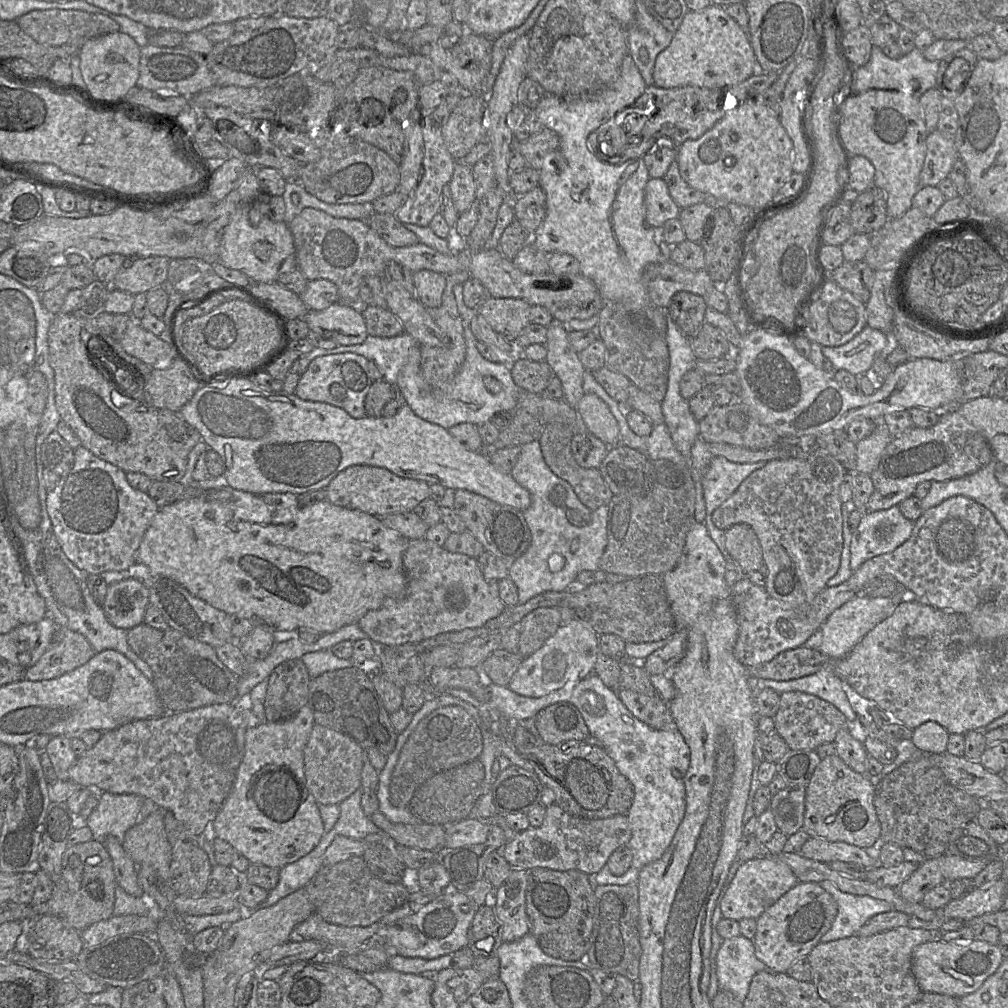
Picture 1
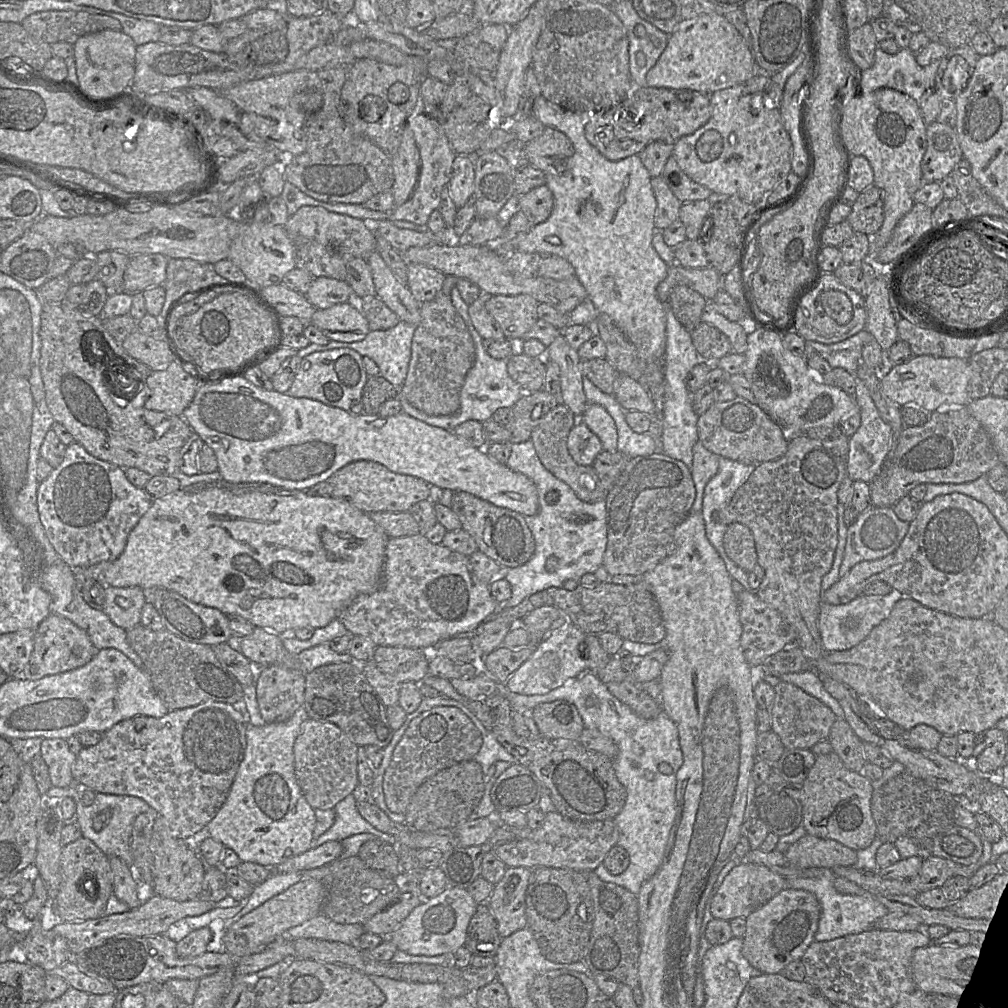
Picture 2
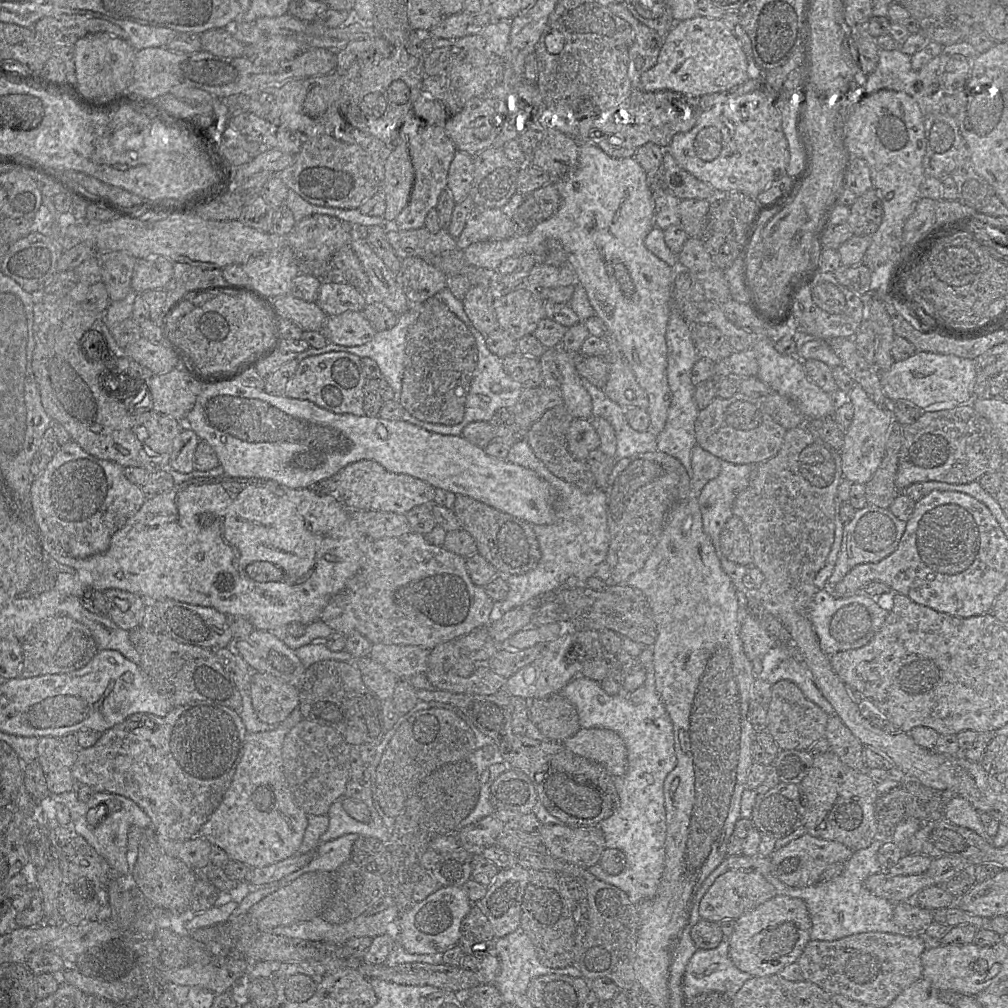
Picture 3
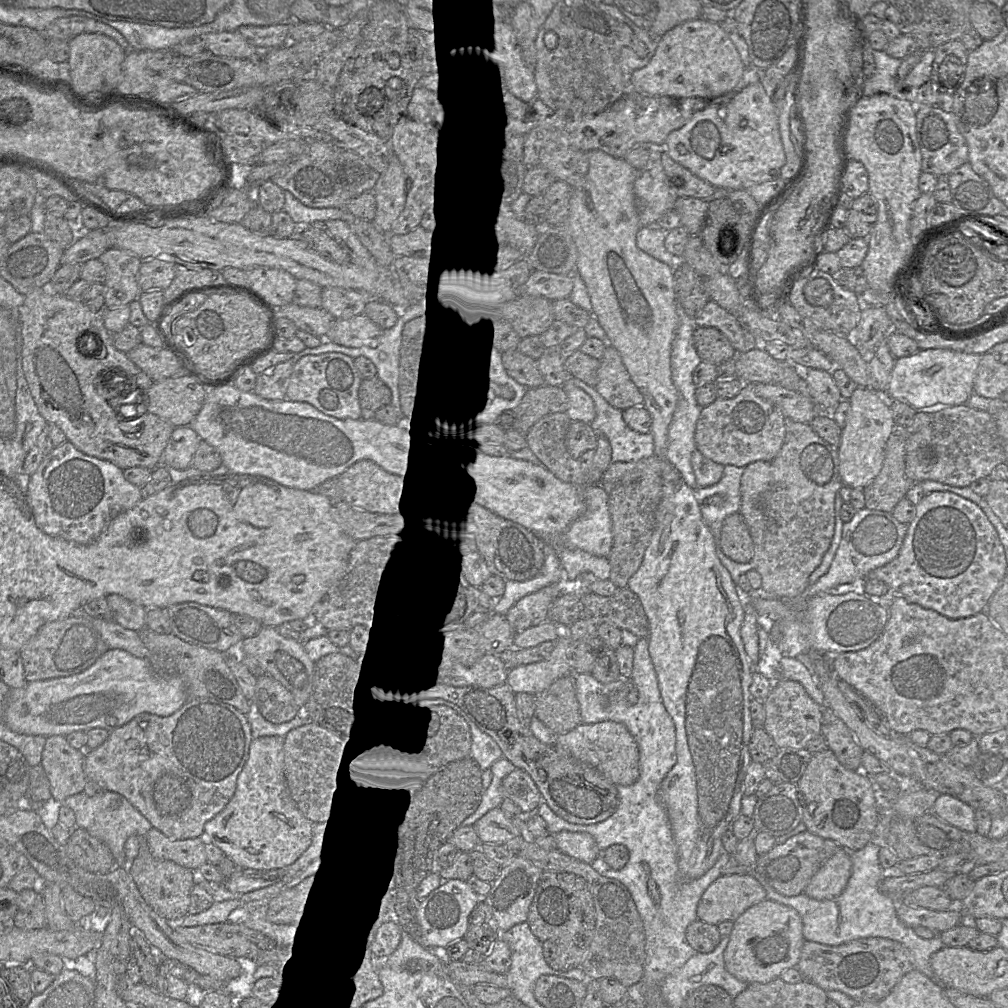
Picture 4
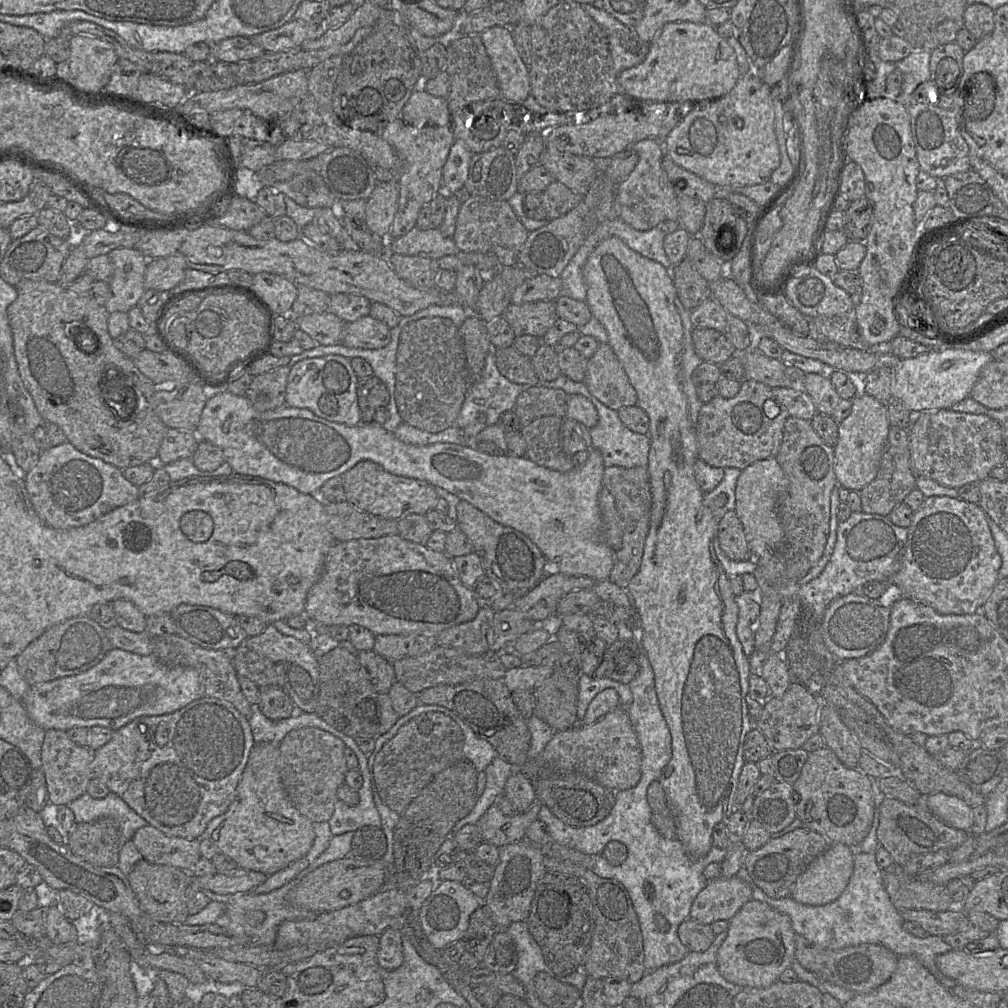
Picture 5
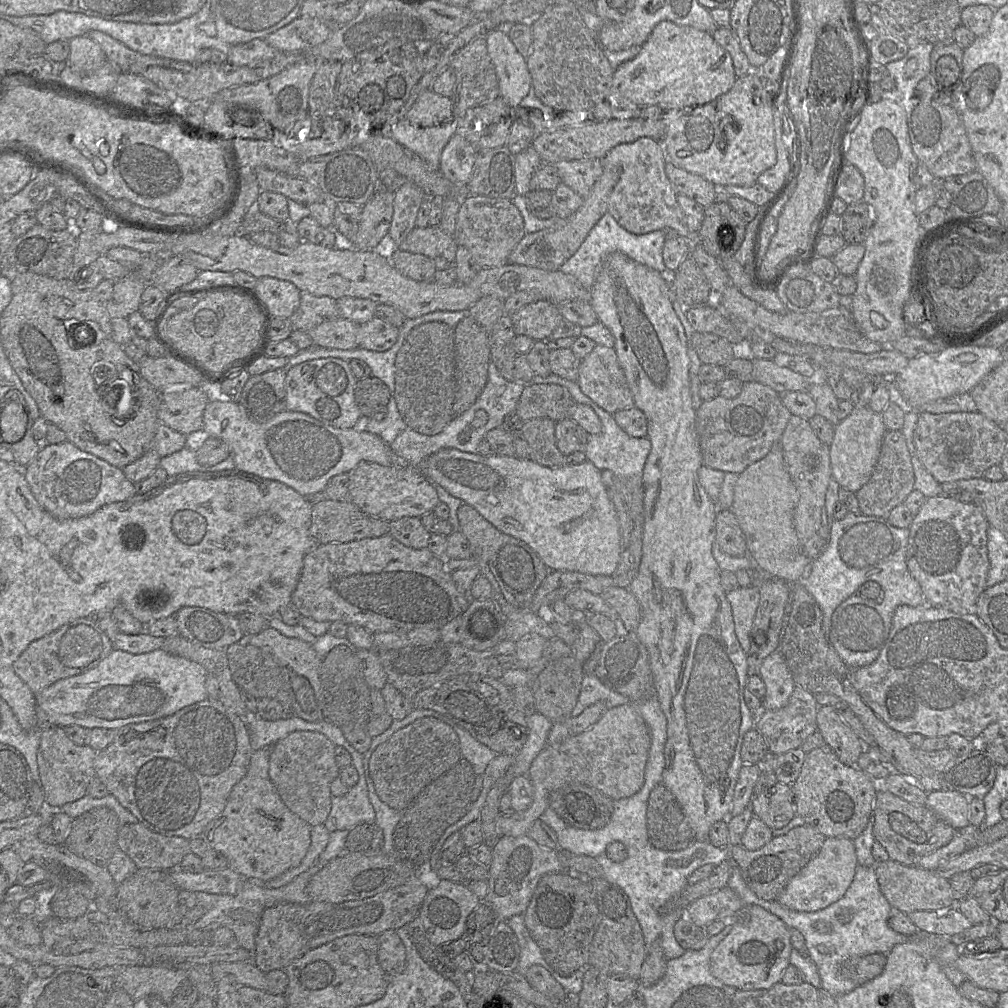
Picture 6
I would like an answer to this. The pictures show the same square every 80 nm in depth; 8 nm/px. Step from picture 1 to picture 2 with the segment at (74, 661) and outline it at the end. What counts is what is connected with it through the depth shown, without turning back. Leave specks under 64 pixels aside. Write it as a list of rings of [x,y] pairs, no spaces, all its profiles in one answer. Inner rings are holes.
[[[50,614],[36,628],[33,652],[21,672],[21,678],[38,680],[48,675],[74,670],[90,662],[97,651],[86,631],[63,616]]]

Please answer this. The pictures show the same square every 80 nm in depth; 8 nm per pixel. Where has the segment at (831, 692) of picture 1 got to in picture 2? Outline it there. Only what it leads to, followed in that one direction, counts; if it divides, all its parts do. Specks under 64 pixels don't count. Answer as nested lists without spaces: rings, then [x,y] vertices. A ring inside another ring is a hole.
[[[814,671],[788,673],[780,677],[767,675],[764,680],[775,687],[780,681],[792,683],[805,693],[817,698],[828,706],[837,718],[844,719],[844,711],[839,702],[824,688],[821,677]]]

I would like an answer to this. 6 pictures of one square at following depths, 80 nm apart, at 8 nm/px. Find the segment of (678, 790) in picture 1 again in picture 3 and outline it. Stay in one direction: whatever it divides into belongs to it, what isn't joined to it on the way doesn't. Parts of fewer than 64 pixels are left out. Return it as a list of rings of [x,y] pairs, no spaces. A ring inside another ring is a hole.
[[[646,647],[638,656],[637,662],[645,669],[646,678],[643,685],[630,694],[622,689],[618,695],[608,695],[599,682],[584,676],[575,676],[559,692],[576,707],[579,724],[582,728],[610,729],[622,738],[626,746],[628,758],[626,773],[614,777],[615,787],[620,799],[619,806],[611,817],[598,824],[604,833],[606,848],[617,848],[625,853],[625,868],[621,873],[612,875],[607,873],[600,863],[597,863],[589,870],[602,881],[624,890],[635,904],[655,896],[664,871],[667,835],[664,781],[677,764],[673,723],[656,689],[652,647]]]

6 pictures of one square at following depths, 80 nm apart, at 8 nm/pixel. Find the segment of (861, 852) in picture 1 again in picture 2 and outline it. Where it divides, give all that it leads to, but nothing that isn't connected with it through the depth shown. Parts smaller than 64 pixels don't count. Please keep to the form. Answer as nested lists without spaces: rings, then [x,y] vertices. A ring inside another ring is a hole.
[[[805,834],[783,853],[788,862],[798,869],[853,866],[855,850],[831,840]]]

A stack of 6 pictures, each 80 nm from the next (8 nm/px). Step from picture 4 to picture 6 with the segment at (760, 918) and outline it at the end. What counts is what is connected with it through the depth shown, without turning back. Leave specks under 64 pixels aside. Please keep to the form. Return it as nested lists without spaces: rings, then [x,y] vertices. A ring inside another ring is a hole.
[[[745,905],[732,920],[729,920],[727,922],[732,922],[733,927],[730,933],[713,950],[710,956],[710,973],[716,979],[720,980],[723,984],[730,987],[734,987],[737,990],[750,991],[750,990],[769,989],[776,983],[779,983],[781,981],[781,976],[784,970],[788,967],[788,965],[790,965],[790,954],[791,950],[793,949],[790,942],[788,926],[780,918],[778,918],[778,916],[772,914],[765,908],[758,905]]]

